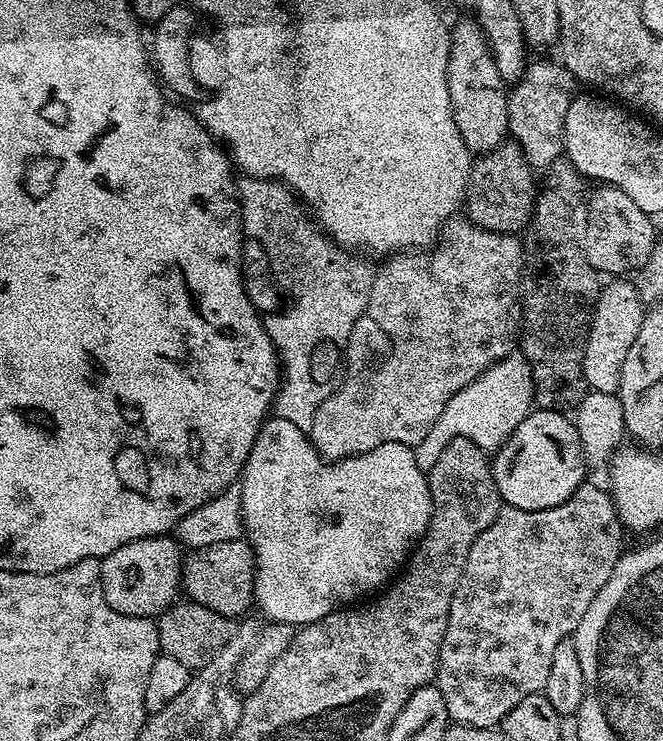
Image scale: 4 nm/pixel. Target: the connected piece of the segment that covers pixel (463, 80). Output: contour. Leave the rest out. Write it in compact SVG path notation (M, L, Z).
M475 19L460 20L456 25L453 23L450 35L452 41L448 59L448 89L454 126L458 126L458 134L462 134L462 142L466 142L469 152L483 154L505 143L509 135L509 89L502 74L498 74L494 54Z

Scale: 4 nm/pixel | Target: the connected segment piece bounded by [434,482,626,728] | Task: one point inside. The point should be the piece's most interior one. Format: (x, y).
(530, 577)

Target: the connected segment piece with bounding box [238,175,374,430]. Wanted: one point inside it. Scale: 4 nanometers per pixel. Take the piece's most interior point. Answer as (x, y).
(328, 287)

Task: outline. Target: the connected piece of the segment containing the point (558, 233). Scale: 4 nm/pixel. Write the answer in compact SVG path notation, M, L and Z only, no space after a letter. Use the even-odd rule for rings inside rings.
M566 158L555 160L543 176L536 193L532 219L522 232L524 289L518 348L530 365L535 407L540 410L572 410L590 391L582 370L582 358L602 280L590 266L582 245L585 177Z

